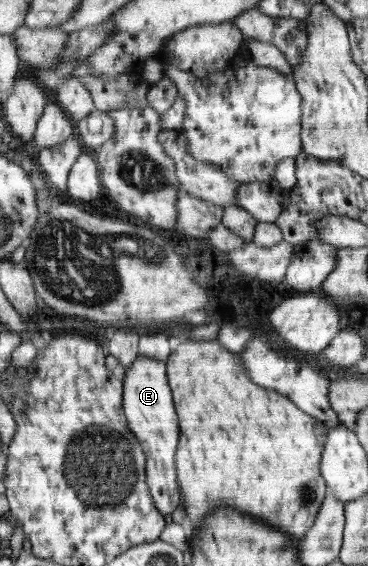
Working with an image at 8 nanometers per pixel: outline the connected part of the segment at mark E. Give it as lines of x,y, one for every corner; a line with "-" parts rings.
139,355
125,371
126,391
123,411
126,411
131,431
138,436
145,451
146,483
154,499
154,507
163,515
171,515
180,505
180,491
176,455
178,451
179,426
173,392
167,385
165,362

